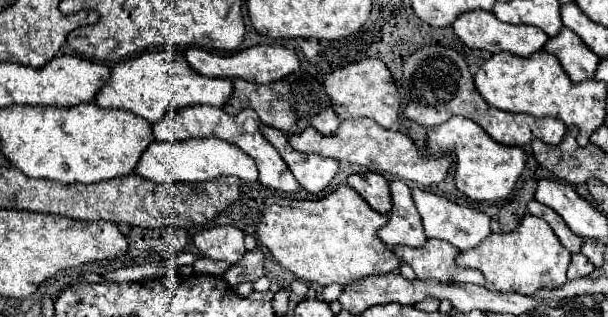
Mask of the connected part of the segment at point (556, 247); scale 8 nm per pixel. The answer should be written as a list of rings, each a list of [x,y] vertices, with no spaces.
[[[536,215],[522,217],[512,233],[492,233],[482,245],[460,251],[456,257],[458,267],[474,267],[484,273],[484,287],[488,291],[514,291],[532,295],[540,289],[556,289],[566,283],[566,269],[570,253],[562,247],[550,225]]]

